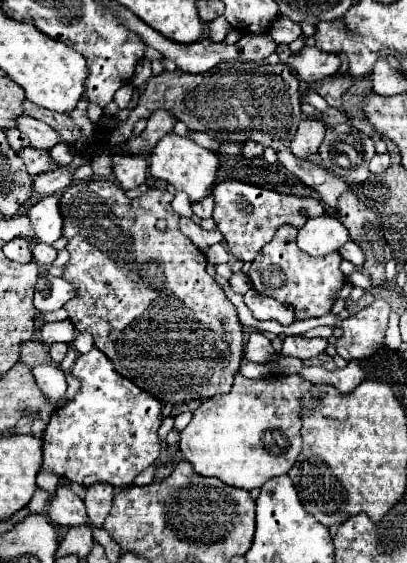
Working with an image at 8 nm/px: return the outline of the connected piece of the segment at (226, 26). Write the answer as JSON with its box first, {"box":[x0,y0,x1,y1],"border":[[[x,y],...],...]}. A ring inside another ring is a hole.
{"box":[208,17,230,41],"border":[[[224,17],[214,19],[208,27],[210,27],[210,39],[214,39],[214,41],[224,41],[226,33],[230,31],[230,23]]]}

